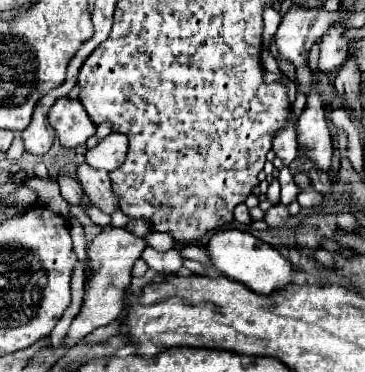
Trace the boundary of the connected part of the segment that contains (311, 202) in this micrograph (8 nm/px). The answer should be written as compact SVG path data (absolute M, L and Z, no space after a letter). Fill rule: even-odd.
M307 187L307 189L299 189L297 191L297 201L301 207L307 207L307 209L317 209L321 205L321 195L313 189L313 187Z

